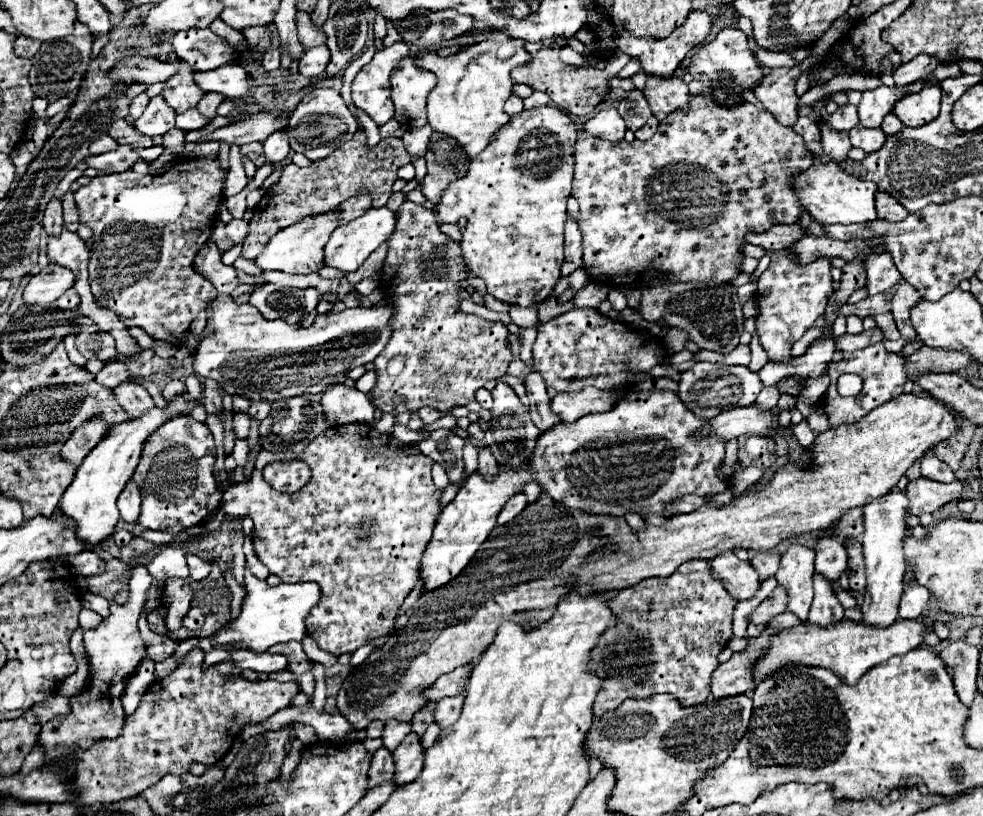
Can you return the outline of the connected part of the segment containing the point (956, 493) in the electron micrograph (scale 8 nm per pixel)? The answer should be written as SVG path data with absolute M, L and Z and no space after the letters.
M919 478L907 484L905 494L909 498L911 514L925 514L925 512L935 512L937 508L945 506L951 500L961 500L965 496L965 488L967 484L961 480L945 484L937 480Z

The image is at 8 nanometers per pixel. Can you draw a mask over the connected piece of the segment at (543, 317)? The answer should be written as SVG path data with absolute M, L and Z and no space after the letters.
M549 296L549 298L545 299L541 304L537 304L539 323L547 322L554 318L555 316L559 316L565 312L569 312L569 310L573 310L575 308L575 304L573 304L573 300L569 300L569 302L563 302L563 304L559 304L556 300L555 296Z

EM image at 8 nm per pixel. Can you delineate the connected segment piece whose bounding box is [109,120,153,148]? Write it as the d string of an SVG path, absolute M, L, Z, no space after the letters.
M113 120L113 124L109 126L109 134L119 142L119 144L133 144L133 146L153 146L151 138L143 136L137 132L137 128L133 124L129 124L127 120Z

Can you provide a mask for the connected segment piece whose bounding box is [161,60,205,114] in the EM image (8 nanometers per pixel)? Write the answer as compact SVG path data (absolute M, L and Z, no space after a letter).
M177 60L177 72L165 82L161 96L177 114L195 108L197 102L205 96L205 90L195 84L193 76L195 72L189 68L189 64L185 64L185 60Z

